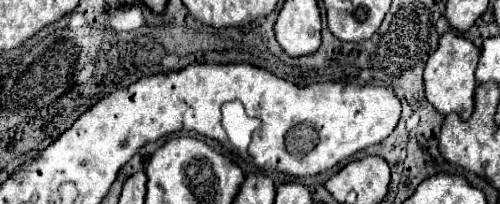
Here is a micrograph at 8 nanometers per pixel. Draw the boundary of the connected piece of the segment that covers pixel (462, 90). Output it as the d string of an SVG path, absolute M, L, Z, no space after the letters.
M446 32L440 36L440 46L428 58L426 68L424 68L426 98L428 98L428 102L432 102L432 106L440 114L456 112L456 114L460 114L462 120L470 118L470 114L474 110L474 90L476 90L474 70L478 66L478 58L480 58L480 50L464 36L454 34L454 32Z

